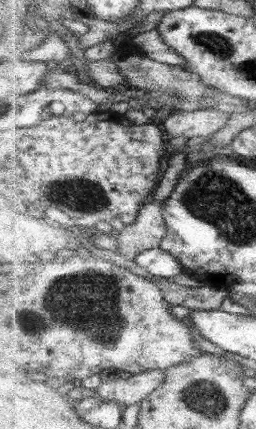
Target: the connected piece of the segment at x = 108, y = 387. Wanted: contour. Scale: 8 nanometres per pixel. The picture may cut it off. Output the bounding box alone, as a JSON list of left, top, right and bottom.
[95,370,167,408]

